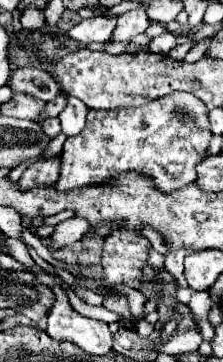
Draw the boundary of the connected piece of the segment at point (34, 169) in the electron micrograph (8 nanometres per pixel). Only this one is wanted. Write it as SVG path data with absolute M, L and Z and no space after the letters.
M59 157L31 163L25 169L23 177L19 179L19 191L29 191L31 187L55 185L57 177L59 177Z

